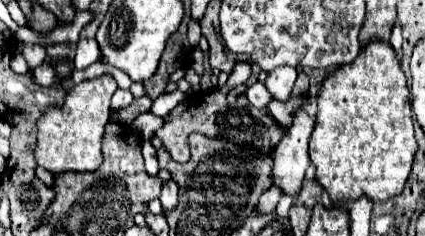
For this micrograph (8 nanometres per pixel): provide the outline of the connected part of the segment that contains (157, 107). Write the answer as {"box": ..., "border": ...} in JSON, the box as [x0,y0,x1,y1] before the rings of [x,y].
{"box":[151,89,185,117],"border":[[[177,89],[177,91],[171,91],[171,93],[163,93],[161,97],[157,97],[157,99],[153,101],[151,111],[153,111],[155,115],[159,115],[159,117],[165,117],[165,115],[169,115],[171,109],[177,107],[183,99],[185,99],[185,93],[179,91],[179,89]]]}

